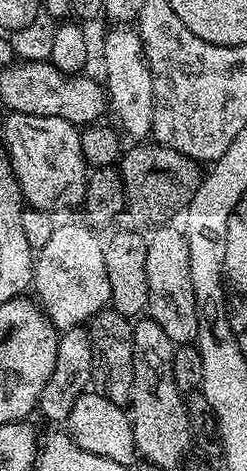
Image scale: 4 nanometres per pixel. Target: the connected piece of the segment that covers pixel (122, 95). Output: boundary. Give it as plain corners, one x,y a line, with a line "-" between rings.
122,24
110,29
114,30
108,31
102,42
102,66
106,69
104,89
112,114
114,110
113,121
127,139
149,139
154,129
154,85
142,41
137,29
127,28

